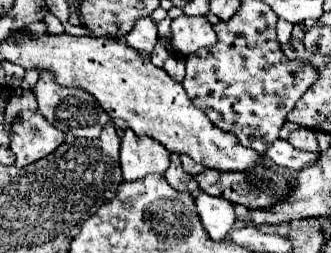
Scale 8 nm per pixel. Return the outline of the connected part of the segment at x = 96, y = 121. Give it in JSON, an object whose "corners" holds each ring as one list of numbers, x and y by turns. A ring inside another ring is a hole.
{"corners":[[42,72,38,84,34,86,34,96,38,100,38,112,58,130,72,132,76,138,96,138,102,128,110,122,108,112,96,102,96,98,82,88,66,88,54,80,52,72]]}

